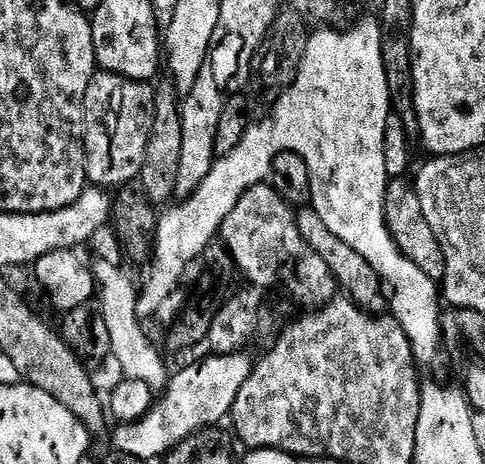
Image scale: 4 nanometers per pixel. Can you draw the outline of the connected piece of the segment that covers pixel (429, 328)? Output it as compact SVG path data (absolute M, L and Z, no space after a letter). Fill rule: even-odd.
M375 18L363 20L344 32L338 32L337 29L335 26L323 26L308 35L299 72L295 75L291 87L284 91L283 96L273 106L271 120L263 120L255 125L252 123L237 146L234 146L227 156L216 159L209 174L205 174L205 182L201 182L199 189L179 202L176 208L168 207L168 212L158 217L155 250L146 269L147 281L138 289L137 318L141 322L147 322L147 319L151 320L157 316L161 302L181 288L187 267L194 260L198 261L211 241L220 235L225 218L229 218L229 214L233 214L233 206L241 202L241 194L264 183L270 177L271 164L282 152L294 152L303 159L311 175L310 203L314 210L337 238L341 238L342 242L347 242L353 250L357 250L376 271L382 280L390 315L399 323L401 330L405 330L416 365L424 373L432 372L433 375L439 376L447 364L446 358L443 357L445 326L443 322L439 322L440 285L429 279L421 270L421 266L413 266L413 262L409 262L409 258L401 254L397 242L391 237L385 218L385 194L389 183L385 164L386 119L393 113L391 91L385 82L385 62L381 58L383 30Z

